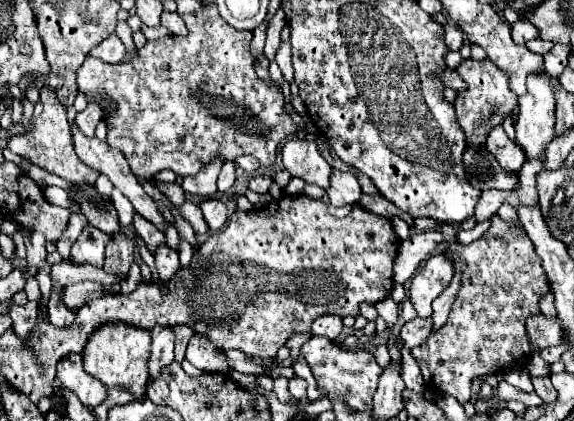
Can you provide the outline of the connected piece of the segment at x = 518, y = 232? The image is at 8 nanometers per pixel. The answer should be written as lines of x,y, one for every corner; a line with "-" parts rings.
498,214
492,216
490,228
478,242
468,246
450,242
444,246
446,256
448,250
458,252
466,260
468,270
462,276
462,288
446,324
418,346
414,360
430,388
438,388
454,396
460,404
466,404
472,398
470,386
474,378
522,367
532,352
536,352
524,330
524,322
528,316
540,312
538,302
550,292
550,284
526,232
520,226
504,222

